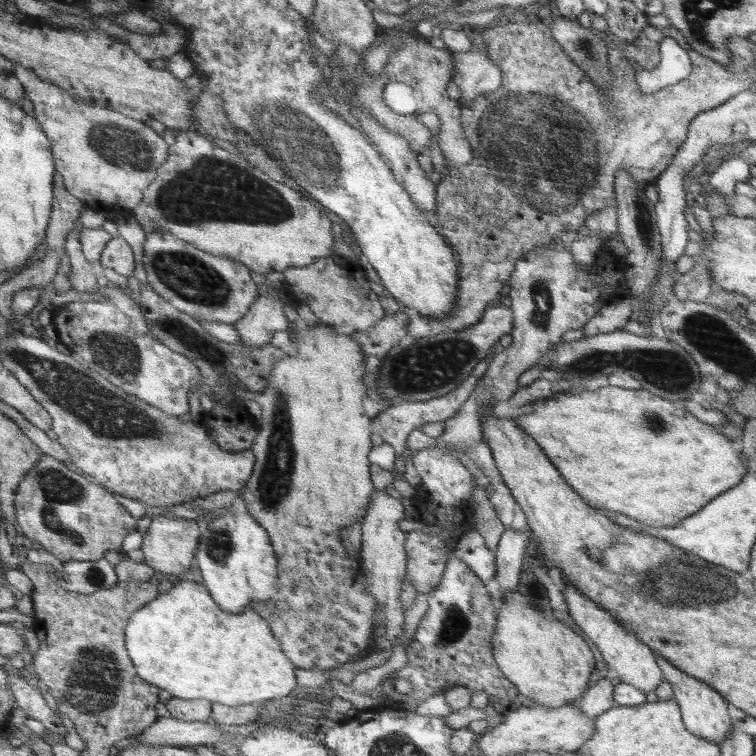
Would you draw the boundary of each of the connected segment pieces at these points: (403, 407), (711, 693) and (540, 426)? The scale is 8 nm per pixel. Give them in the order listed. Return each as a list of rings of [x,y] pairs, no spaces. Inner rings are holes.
[[[491,353],[489,357],[478,362],[478,364],[474,366],[473,372],[469,374],[469,377],[466,378],[464,382],[461,382],[461,384],[454,389],[452,393],[449,393],[442,398],[432,398],[432,400],[428,399],[428,402],[418,403],[398,401],[397,404],[392,404],[392,406],[378,412],[374,415],[374,434],[381,436],[384,442],[390,444],[390,446],[396,450],[396,457],[400,456],[400,454],[404,453],[406,448],[406,440],[409,433],[411,433],[414,429],[420,428],[423,424],[443,423],[447,418],[450,418],[462,406],[462,404],[464,404],[464,401],[468,399],[468,396],[470,396],[470,393],[474,391],[474,388],[476,388],[479,380],[486,372],[492,357],[493,354]]]
[[[658,654],[657,663],[658,667],[665,671],[666,681],[672,686],[673,699],[680,707],[681,718],[685,721],[685,728],[689,732],[719,745],[725,742],[725,739],[732,734],[732,722],[728,718],[728,712],[726,712],[726,700],[714,688],[710,688],[708,683],[687,674],[686,671],[679,670],[660,654]]]
[[[608,385],[598,390],[556,392],[552,398],[532,403],[532,411],[519,416],[518,421],[522,430],[534,434],[533,437],[542,442],[542,450],[546,450],[546,454],[550,452],[550,462],[554,462],[554,466],[566,474],[570,486],[574,486],[574,490],[586,498],[584,501],[587,504],[634,516],[636,494],[636,516],[648,526],[676,526],[682,518],[698,512],[718,494],[732,489],[749,472],[748,464],[742,462],[726,435],[698,420],[675,402],[650,394],[647,390],[628,390]]]

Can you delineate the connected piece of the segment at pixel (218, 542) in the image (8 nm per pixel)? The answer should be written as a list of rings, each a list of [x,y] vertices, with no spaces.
[[[234,506],[223,507],[218,516],[207,522],[208,529],[200,533],[195,552],[204,585],[223,611],[238,614],[248,604],[272,599],[276,594],[276,552],[258,520],[247,512],[236,512]]]

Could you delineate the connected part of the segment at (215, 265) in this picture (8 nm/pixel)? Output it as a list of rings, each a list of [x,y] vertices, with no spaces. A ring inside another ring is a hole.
[[[158,231],[147,235],[144,247],[143,261],[150,284],[170,304],[197,321],[234,325],[258,300],[251,269],[236,259],[208,254],[174,234]]]

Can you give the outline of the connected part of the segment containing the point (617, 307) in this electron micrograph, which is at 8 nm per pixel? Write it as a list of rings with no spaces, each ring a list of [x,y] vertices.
[[[630,296],[618,298],[616,302],[610,302],[601,310],[600,314],[593,317],[582,328],[584,337],[594,337],[620,330],[631,319],[632,312],[633,299]]]

